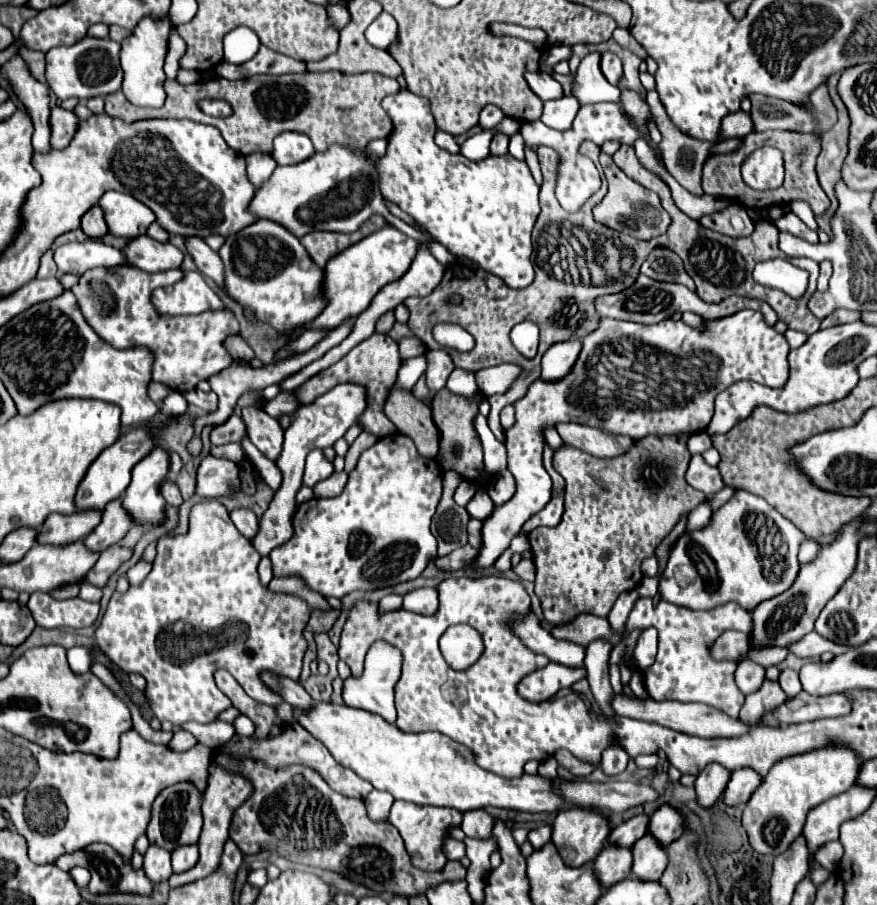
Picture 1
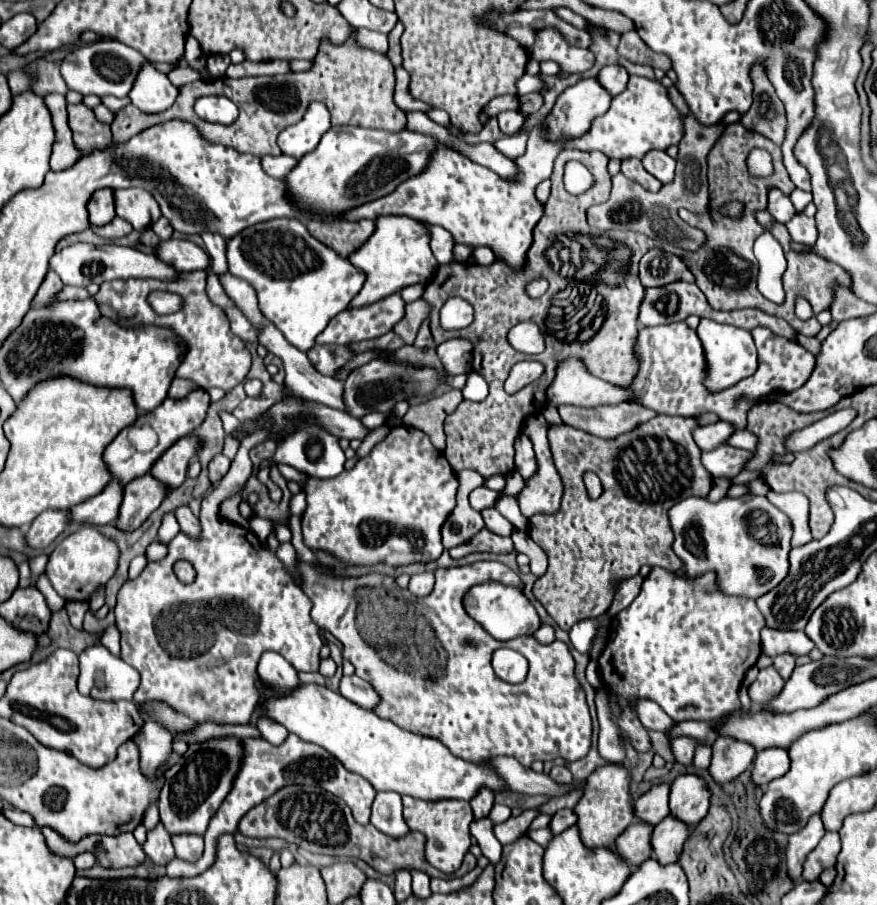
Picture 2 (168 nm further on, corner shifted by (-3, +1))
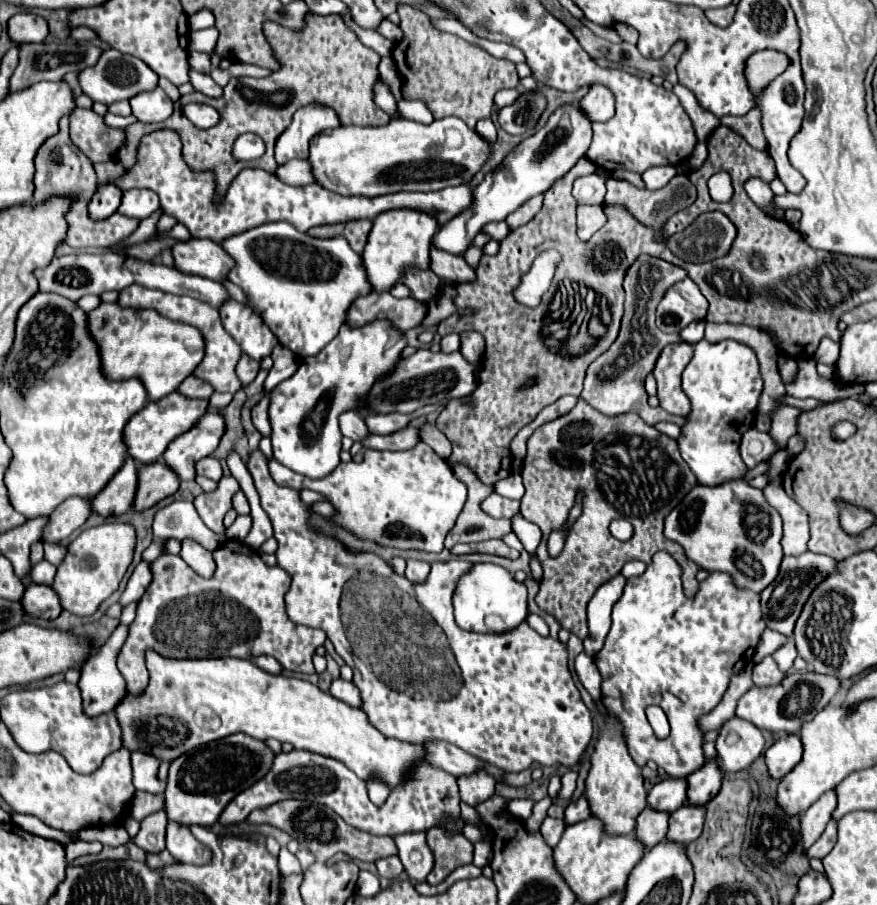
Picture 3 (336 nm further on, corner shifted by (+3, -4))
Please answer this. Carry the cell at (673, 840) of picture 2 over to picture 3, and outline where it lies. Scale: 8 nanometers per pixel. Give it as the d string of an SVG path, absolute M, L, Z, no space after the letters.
M684 804L680 810L672 812L670 818L670 828L668 828L668 840L684 842L690 844L702 834L704 826L704 816L706 816L706 806L694 806L694 804Z

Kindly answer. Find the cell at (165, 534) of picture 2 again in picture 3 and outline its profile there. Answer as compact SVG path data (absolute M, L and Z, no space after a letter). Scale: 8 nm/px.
M174 500L154 514L154 536L160 540L190 538L210 552L226 540L224 534L216 534L204 526L194 504L188 500Z

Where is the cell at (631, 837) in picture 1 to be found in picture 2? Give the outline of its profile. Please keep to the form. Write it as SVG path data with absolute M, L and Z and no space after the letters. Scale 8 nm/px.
M656 785L640 799L636 799L634 803L636 819L648 825L658 825L658 821L662 821L670 813L668 791L670 791L670 785Z

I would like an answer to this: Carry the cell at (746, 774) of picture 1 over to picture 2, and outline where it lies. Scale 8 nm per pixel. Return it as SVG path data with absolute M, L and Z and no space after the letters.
M764 749L756 753L750 779L754 785L766 785L776 777L782 777L790 769L790 759L786 749Z

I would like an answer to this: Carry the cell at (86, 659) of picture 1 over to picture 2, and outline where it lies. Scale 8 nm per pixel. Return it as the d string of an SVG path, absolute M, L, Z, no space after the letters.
M100 643L86 647L80 655L78 691L102 701L132 699L140 684L140 674L120 657L114 657Z

